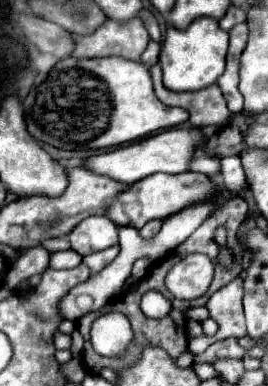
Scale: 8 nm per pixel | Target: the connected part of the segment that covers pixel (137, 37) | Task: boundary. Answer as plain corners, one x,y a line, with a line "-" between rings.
132,18
126,24
106,20
90,36
74,36
76,48
72,56
98,58
98,56
122,56
126,60
140,60
150,36
142,18

